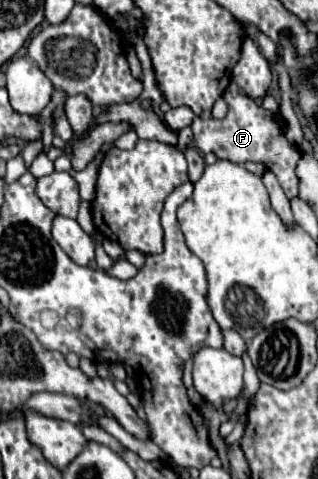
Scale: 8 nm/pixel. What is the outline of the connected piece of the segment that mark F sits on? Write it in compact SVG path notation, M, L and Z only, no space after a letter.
M230 83L224 91L224 99L228 103L228 115L224 119L200 119L194 117L190 129L194 133L196 147L202 153L214 153L218 159L228 159L232 163L270 163L274 175L278 177L284 193L288 199L298 195L298 179L294 173L294 167L300 159L300 149L292 147L282 131L282 125L278 123L278 115L274 111L264 109L248 95L240 93L236 83Z

